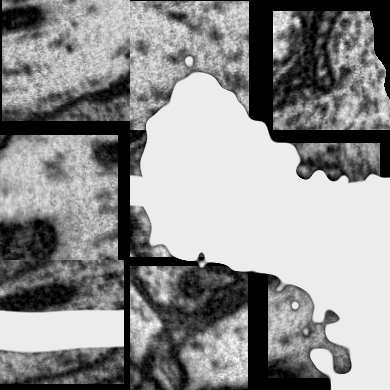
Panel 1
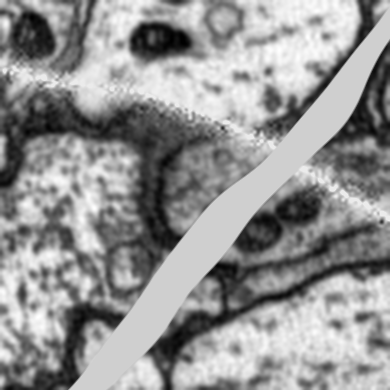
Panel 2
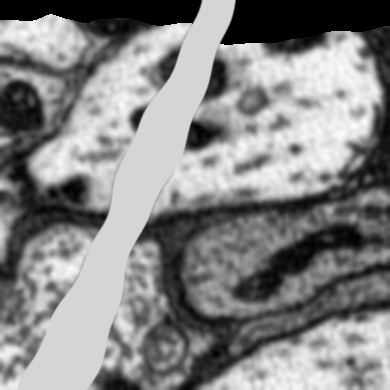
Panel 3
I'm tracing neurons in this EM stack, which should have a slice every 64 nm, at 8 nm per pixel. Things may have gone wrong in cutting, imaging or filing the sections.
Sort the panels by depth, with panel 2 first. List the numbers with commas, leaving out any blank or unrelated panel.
2, 3, 1

